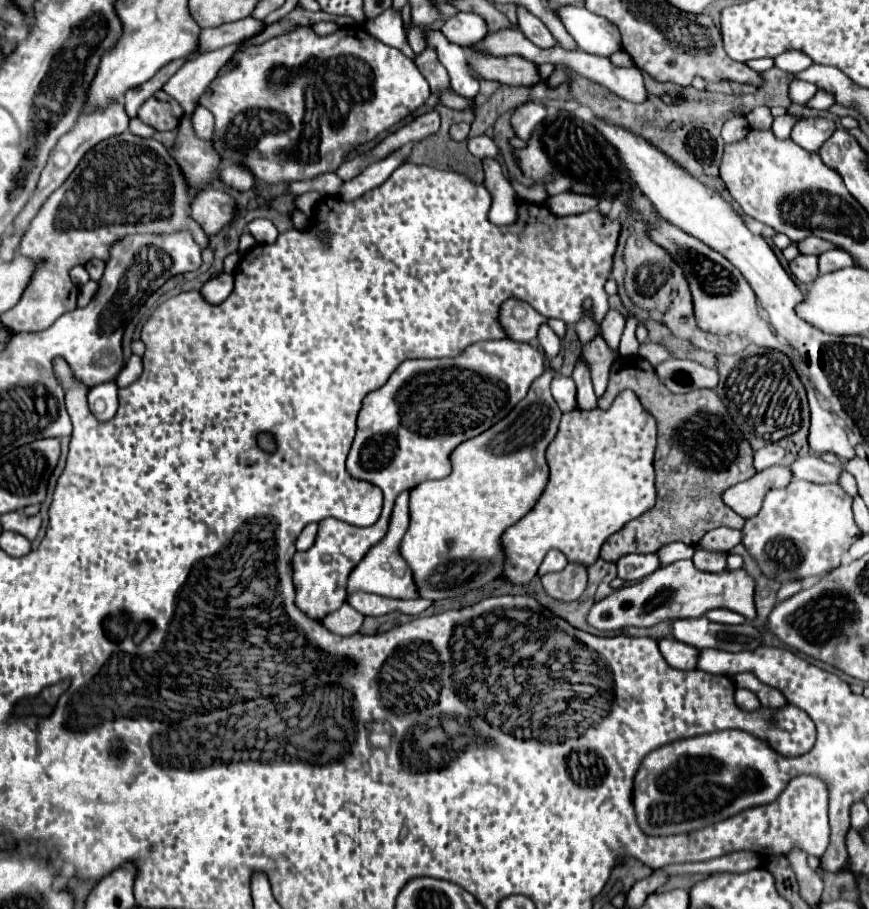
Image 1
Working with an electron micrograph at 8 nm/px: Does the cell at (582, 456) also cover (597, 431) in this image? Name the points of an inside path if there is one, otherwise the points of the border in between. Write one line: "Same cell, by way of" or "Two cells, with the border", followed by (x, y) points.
Same cell, by way of (595, 444)

